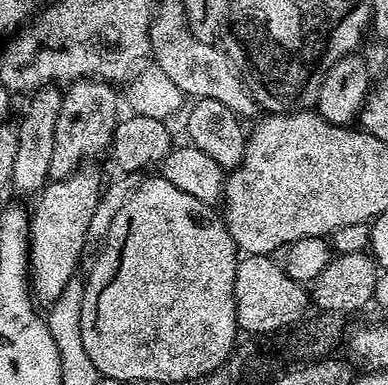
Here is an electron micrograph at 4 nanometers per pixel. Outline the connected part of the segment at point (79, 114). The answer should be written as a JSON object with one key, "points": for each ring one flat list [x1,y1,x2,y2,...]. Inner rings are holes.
{"points":[[76,80,74,84,66,87,61,102,61,114,57,114,57,130,53,130,53,162,49,162,49,177,52,181,67,179,80,171,86,165,83,164,86,160,91,160,102,152,104,155,110,149,115,125,121,119,121,96,115,92,118,91,106,80]]}

